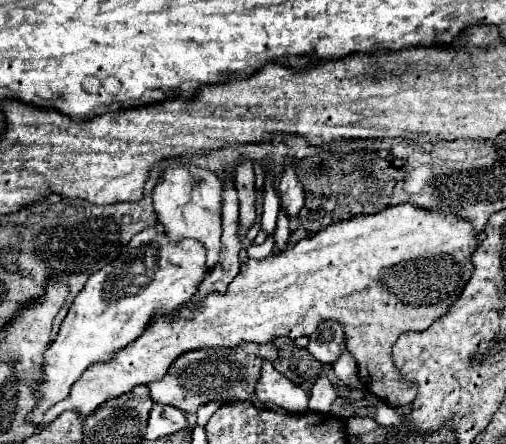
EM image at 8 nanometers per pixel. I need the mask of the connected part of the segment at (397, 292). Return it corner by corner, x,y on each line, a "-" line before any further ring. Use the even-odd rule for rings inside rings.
398,204
372,216
356,216
346,222
336,222
322,228
314,236
300,240
294,248
274,252
264,260
248,260
242,264
240,274
232,280
226,294
206,296
206,300
200,300
194,308
184,306
178,320
170,320
170,316
174,316
172,312
158,316
158,320
154,320
154,324
150,324
150,328
146,328
146,332
130,344
130,348
124,348
124,352
120,352
110,364
90,366
74,384
70,396
46,412
40,428
46,428
64,410
78,410
80,416
88,416
102,402
122,396
136,386
146,386
160,380
168,366
184,352
202,348
236,348
238,344
250,342
266,344
278,336
310,336
320,320
336,320
346,328
348,350
356,358
358,376
368,392
390,406
410,404
410,400
414,400
414,388
406,388
406,384
398,380
398,368
394,368
392,362
392,346
396,336
406,332
422,332
448,312
472,276
474,268
470,256
478,244
480,238
474,234
470,224
458,220
456,216
438,216
418,210
412,204

